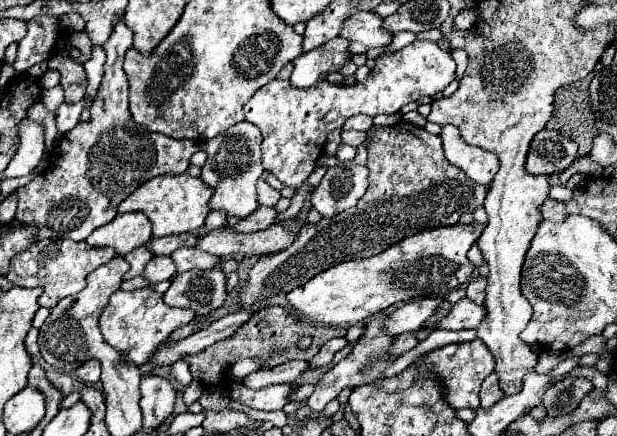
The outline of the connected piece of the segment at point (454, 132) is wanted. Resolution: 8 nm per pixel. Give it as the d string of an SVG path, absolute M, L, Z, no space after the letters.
M442 126L440 136L442 136L444 154L446 154L450 164L464 170L466 176L478 184L492 182L492 178L500 166L498 156L494 152L466 144L458 136L458 128L454 128L454 126Z

